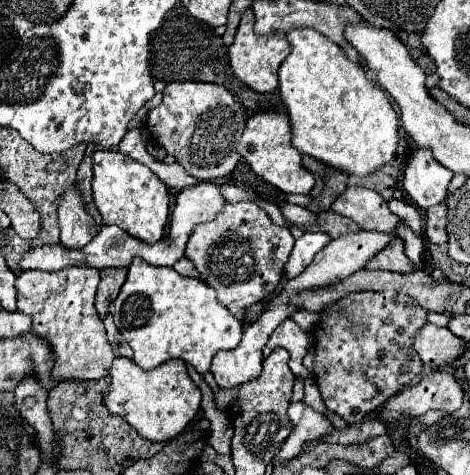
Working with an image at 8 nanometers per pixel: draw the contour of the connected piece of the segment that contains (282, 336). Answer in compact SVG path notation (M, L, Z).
M292 319L282 321L282 323L274 329L274 333L270 335L268 345L264 347L264 355L270 355L276 347L288 349L290 355L289 367L292 373L298 377L298 379L306 381L306 379L310 377L310 371L303 365L304 355L306 355L306 351L308 351L308 335L306 335L306 331L300 329L298 323L292 321Z

